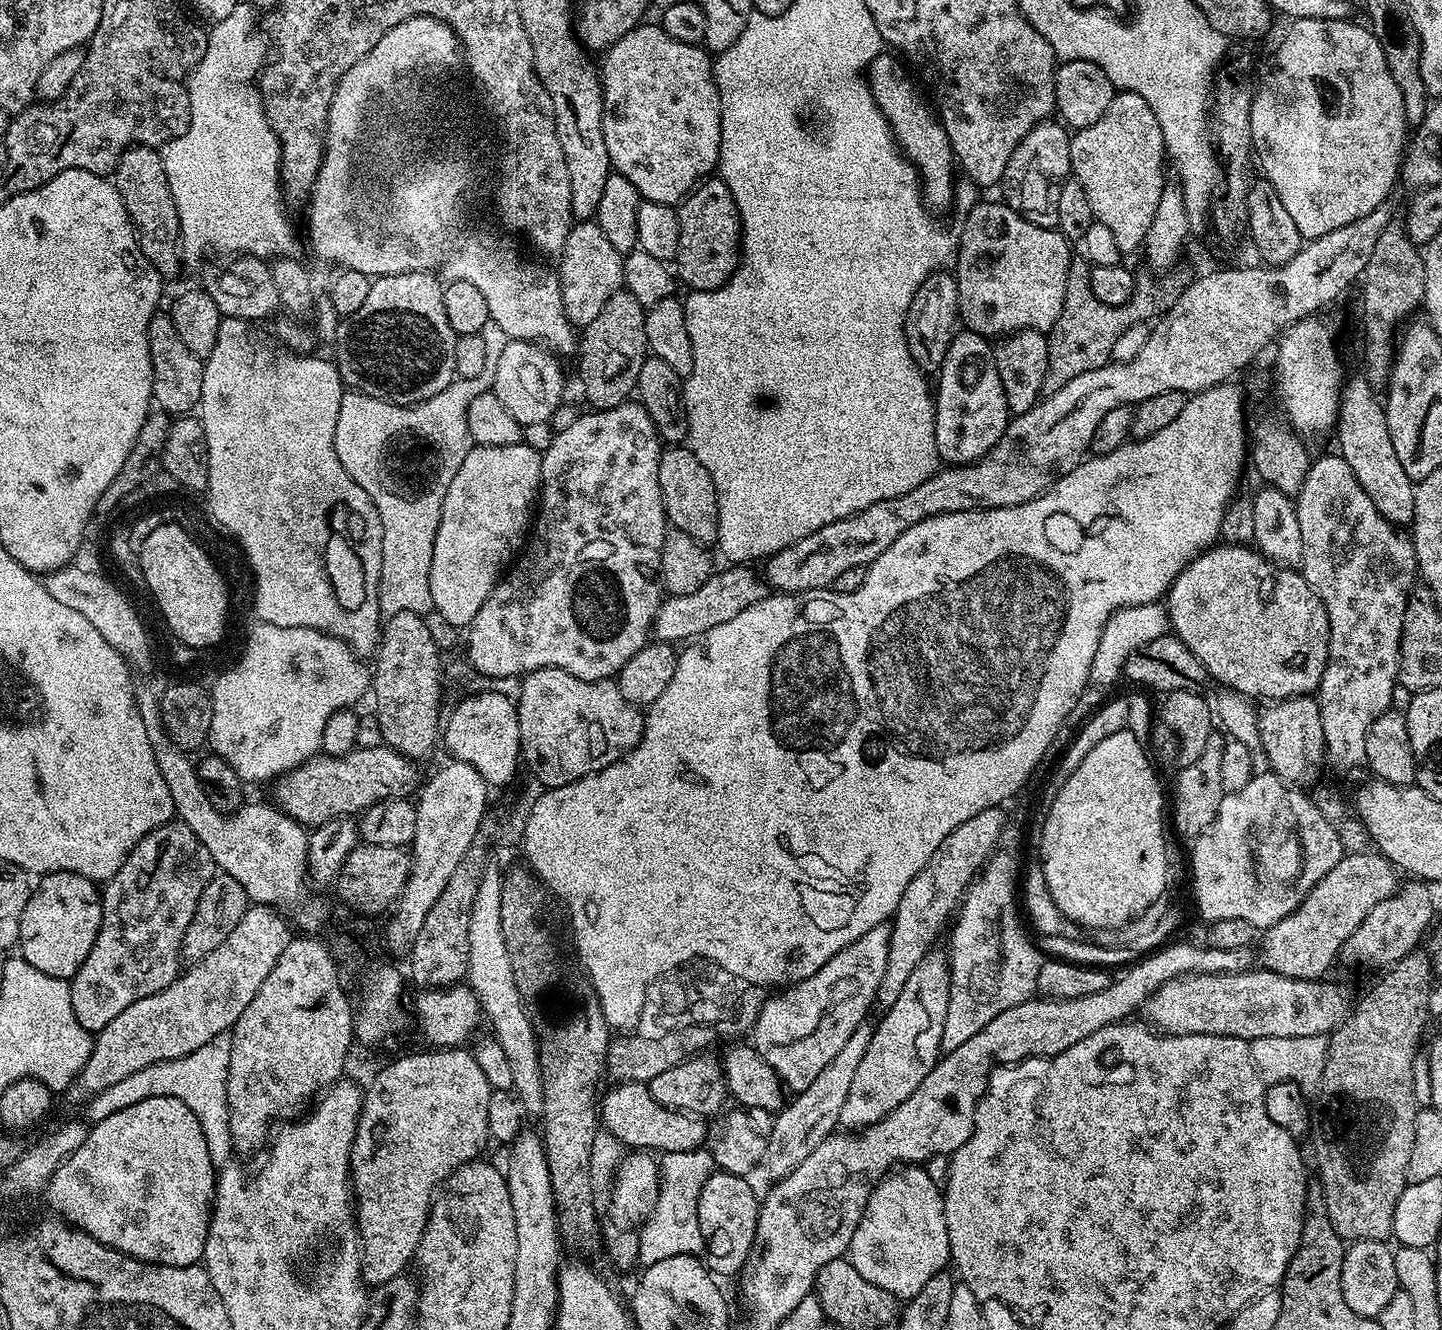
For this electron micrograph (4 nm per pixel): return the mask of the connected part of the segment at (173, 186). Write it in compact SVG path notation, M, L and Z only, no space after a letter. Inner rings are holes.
M238 2L226 18L215 21L208 32L208 45L202 62L188 77L188 97L190 98L190 126L186 134L174 138L169 144L163 145L162 155L166 166L166 178L170 182L170 194L174 194L174 206L178 210L180 219L180 238L182 252L185 257L192 260L200 260L211 252L217 252L220 256L232 256L243 254L246 256L259 256L261 258L292 258L296 253L296 232L292 229L292 220L280 201L282 197L282 173L280 171L280 140L276 137L276 131L270 126L270 122L264 113L264 103L260 101L260 89L258 87L258 74L263 72L266 61L270 56L270 44L259 31L252 32L252 27L258 24L258 16L252 13L252 8L244 2Z

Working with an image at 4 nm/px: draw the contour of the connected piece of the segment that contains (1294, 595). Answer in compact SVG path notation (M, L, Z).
M1220 542L1196 556L1178 574L1176 581L1168 588L1166 607L1171 631L1200 659L1202 666L1206 666L1209 677L1213 681L1217 680L1220 683L1218 685L1225 689L1232 689L1247 698L1257 696L1258 699L1264 700L1263 702L1288 700L1291 696L1306 696L1319 689L1320 679L1328 665L1330 654L1330 622L1326 614L1326 606L1318 598L1318 594L1314 594L1314 590L1296 568L1286 568L1283 564L1276 564L1273 560L1266 559L1255 547Z

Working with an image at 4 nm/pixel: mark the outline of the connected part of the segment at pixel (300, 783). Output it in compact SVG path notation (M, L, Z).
M385 743L376 748L355 747L345 756L317 754L275 781L275 803L297 824L314 829L331 820L355 817L383 800L411 797L422 784L416 768L413 761Z

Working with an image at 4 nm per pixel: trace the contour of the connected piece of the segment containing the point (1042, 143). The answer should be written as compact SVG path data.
M1055 119L1043 120L1028 131L1026 138L1018 142L1014 154L1010 154L1002 181L1003 199L1015 212L1024 216L1026 222L1034 222L1034 226L1043 228L1056 228L1058 194L1062 194L1062 186L1069 179L1071 170L1069 129Z

